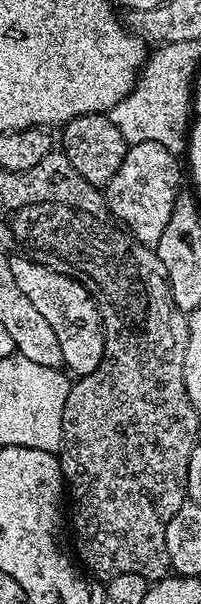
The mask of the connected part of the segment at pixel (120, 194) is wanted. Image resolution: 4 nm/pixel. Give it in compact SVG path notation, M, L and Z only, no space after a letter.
M156 141L130 145L120 169L104 188L111 215L146 247L157 248L168 217L172 217L172 205L176 205L176 197L184 183L184 171L178 168L178 161L177 154Z

